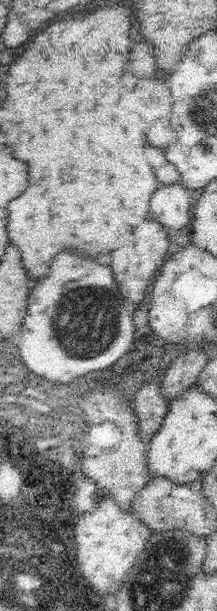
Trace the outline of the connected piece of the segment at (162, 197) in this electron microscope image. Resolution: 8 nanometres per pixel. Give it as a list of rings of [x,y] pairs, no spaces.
[[[181,183],[163,184],[151,196],[153,216],[170,233],[181,230],[189,222],[190,210],[187,188]]]

